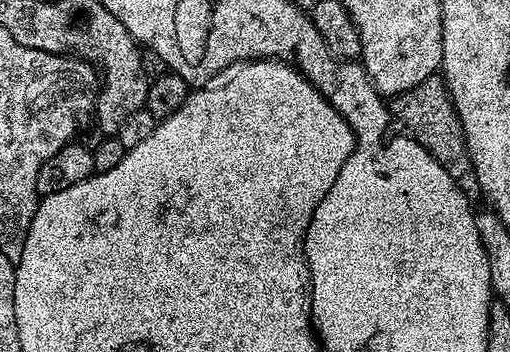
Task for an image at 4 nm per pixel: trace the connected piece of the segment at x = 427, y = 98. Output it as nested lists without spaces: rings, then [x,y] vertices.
[[[437,73],[426,77],[426,81],[421,81],[419,85],[414,85],[414,89],[406,89],[406,93],[395,96],[390,103],[390,111],[401,123],[403,130],[411,138],[418,141],[432,154],[434,161],[438,161],[457,181],[463,180],[471,172],[472,162],[470,153],[466,149],[466,137],[462,129],[462,121],[454,109],[454,101],[450,97],[448,87],[444,84],[443,74]]]

